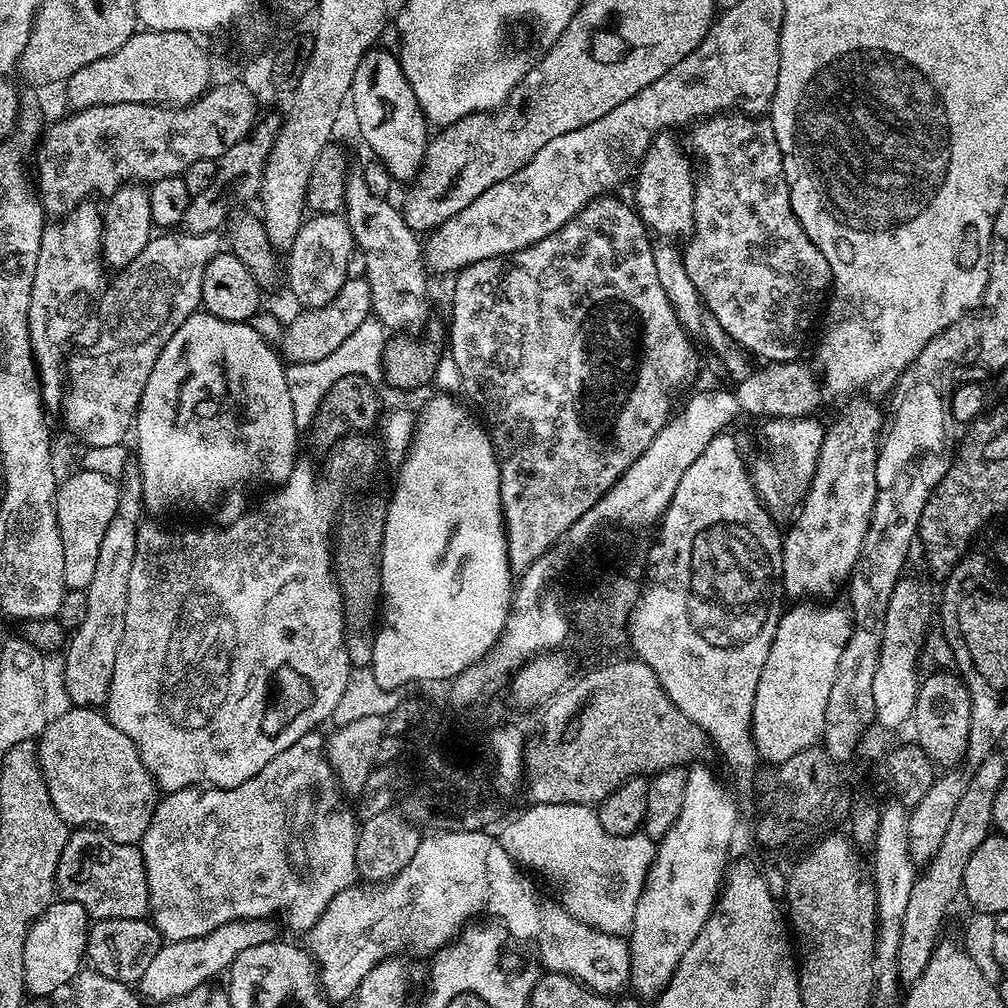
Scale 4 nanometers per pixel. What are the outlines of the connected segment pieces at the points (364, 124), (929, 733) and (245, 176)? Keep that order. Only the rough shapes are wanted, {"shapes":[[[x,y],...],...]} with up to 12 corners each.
{"shapes":[[[395,51],[354,70],[365,146],[393,181],[415,180],[430,125]],[[955,671],[920,683],[911,727],[937,766],[970,738],[970,694]],[[261,115],[218,161],[216,183],[192,197],[183,227],[220,232],[255,201],[282,125]]]}

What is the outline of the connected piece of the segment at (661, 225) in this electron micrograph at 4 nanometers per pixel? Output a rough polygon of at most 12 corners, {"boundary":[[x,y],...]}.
{"boundary":[[675,131],[638,162],[634,207],[649,233],[691,237],[696,180]]}

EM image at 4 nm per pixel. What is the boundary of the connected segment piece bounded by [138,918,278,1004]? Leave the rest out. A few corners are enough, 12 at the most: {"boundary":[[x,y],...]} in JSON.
{"boundary":[[269,919],[235,920],[167,941],[138,990],[159,1004],[225,973],[277,937]]}

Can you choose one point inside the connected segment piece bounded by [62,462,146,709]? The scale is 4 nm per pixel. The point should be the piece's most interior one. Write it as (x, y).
(89, 654)

